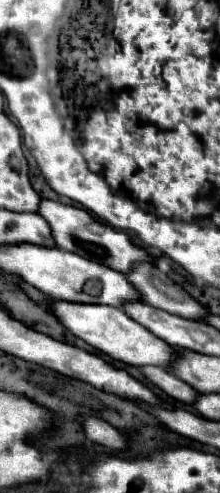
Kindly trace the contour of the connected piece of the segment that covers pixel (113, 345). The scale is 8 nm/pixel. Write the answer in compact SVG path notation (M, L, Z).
M51 301L53 315L59 319L59 323L71 331L75 337L83 339L91 347L99 349L101 353L123 361L127 365L161 365L167 367L171 359L175 357L175 349L155 337L151 331L129 319L119 307L107 307L107 305L89 305L89 303L71 303L71 301Z

